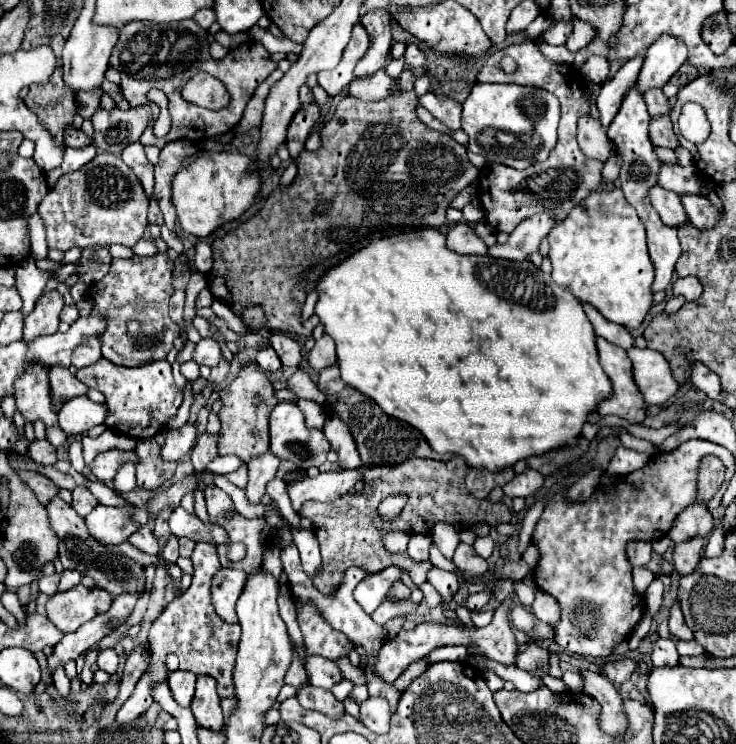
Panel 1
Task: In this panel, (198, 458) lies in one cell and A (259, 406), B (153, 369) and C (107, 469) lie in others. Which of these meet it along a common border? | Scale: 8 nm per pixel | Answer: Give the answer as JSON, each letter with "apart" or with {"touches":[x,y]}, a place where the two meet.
{"A":{"touches":[218,444]},"B":"apart","C":"apart"}

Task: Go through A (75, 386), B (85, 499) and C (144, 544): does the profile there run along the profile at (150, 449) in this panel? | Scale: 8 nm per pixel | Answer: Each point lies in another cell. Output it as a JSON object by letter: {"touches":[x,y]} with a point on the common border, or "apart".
{"A":"apart","B":"apart","C":"apart"}

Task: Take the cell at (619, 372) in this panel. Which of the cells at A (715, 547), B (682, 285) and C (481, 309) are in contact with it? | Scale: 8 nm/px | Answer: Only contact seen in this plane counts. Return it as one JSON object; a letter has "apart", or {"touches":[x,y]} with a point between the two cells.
{"A":"apart","B":"apart","C":{"touches":[604,372]}}

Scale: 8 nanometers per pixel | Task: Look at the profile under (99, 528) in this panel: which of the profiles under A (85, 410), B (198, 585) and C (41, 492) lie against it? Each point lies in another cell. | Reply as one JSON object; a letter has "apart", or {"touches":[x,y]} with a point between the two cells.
{"A":"apart","B":"apart","C":"apart"}

